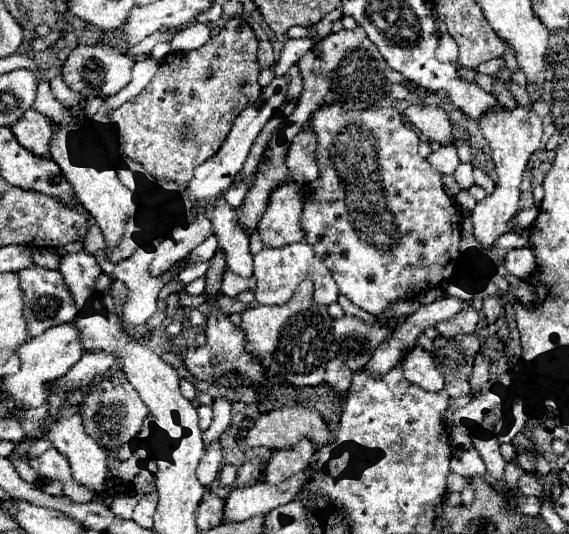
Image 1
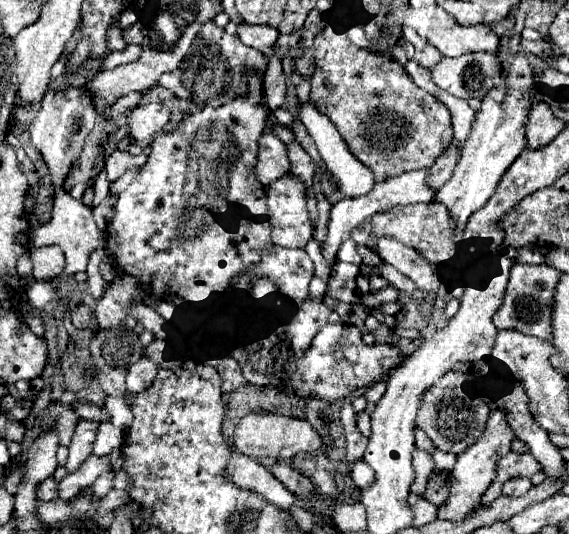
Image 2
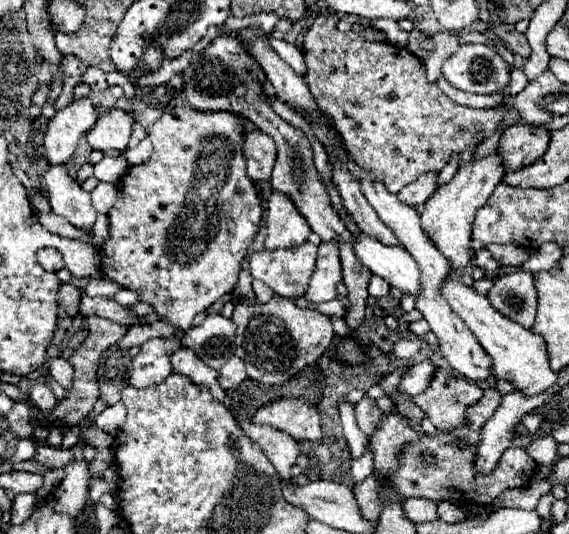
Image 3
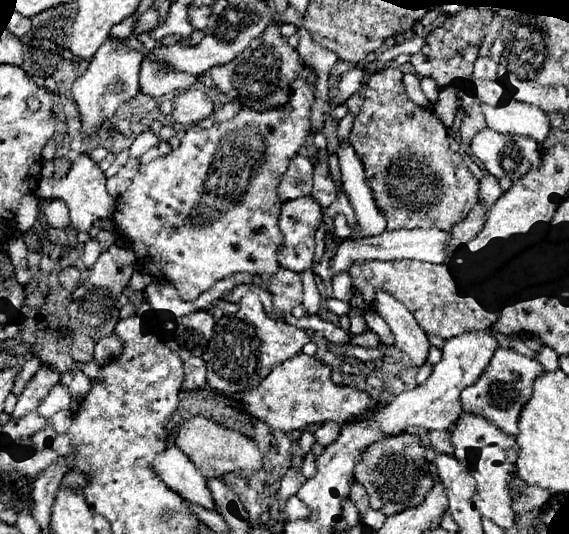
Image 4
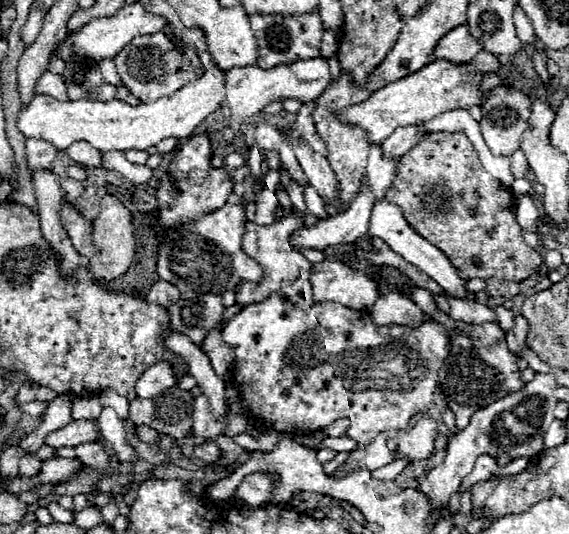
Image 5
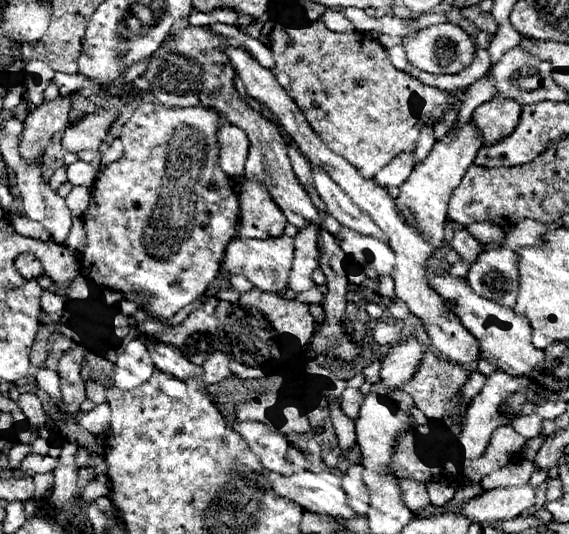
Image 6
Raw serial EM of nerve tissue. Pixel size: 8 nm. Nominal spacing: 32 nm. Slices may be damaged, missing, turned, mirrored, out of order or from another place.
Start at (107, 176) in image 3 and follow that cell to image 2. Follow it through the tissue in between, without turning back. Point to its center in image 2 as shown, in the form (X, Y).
(102, 184)

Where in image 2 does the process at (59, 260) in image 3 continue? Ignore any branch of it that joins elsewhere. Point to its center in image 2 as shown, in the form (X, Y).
(48, 262)

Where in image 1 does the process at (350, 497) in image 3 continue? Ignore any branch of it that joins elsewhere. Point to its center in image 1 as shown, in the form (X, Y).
(241, 503)

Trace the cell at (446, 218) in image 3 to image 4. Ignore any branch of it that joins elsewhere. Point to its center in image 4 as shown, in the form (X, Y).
(522, 219)

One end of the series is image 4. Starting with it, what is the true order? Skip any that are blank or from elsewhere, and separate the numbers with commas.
4, 2, 5, 1, 6, 3

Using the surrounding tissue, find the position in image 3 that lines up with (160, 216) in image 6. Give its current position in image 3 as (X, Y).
(185, 218)

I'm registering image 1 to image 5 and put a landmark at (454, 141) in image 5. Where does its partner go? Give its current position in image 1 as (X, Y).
(124, 121)

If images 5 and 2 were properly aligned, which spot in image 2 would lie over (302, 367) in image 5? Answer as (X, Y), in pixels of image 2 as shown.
(174, 229)

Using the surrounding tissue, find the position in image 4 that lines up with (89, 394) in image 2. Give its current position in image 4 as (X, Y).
(53, 351)

